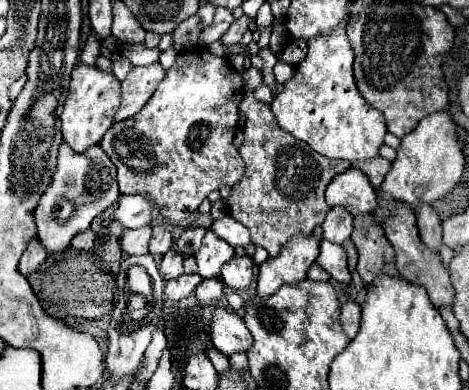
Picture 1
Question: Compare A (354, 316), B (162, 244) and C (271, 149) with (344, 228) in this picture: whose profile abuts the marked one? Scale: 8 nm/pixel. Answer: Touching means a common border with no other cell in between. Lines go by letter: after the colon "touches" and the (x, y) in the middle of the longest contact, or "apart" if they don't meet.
A: apart
B: apart
C: touches (326, 216)

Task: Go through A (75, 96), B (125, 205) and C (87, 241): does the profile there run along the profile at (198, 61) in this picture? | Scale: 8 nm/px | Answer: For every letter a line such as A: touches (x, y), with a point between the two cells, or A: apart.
A: touches (106, 132)
B: touches (144, 195)
C: apart

